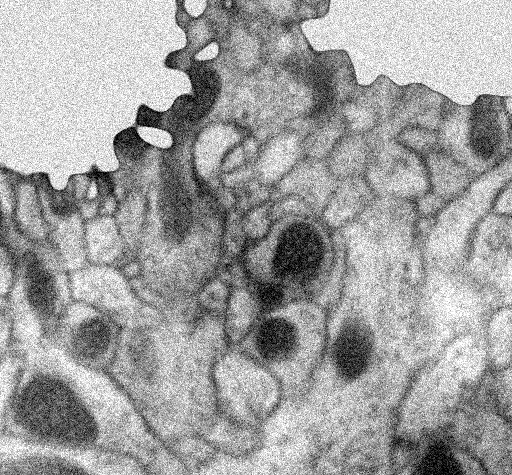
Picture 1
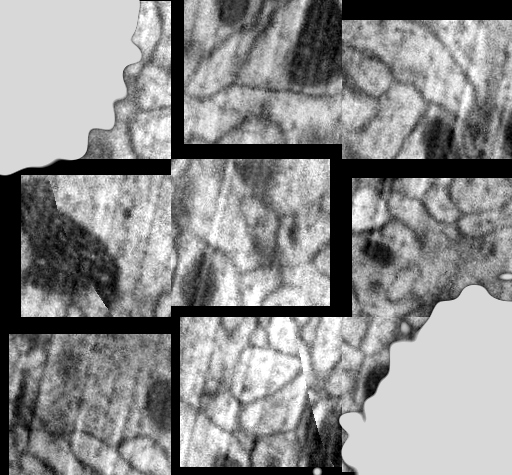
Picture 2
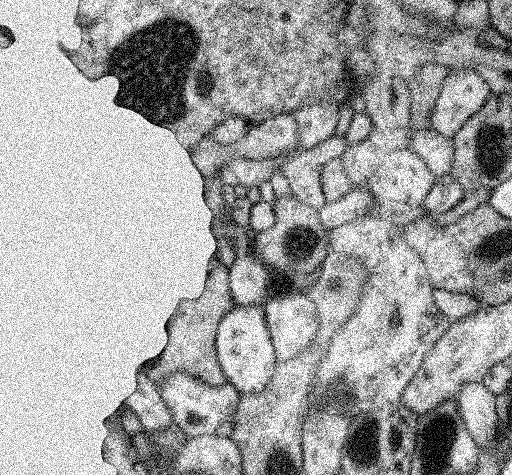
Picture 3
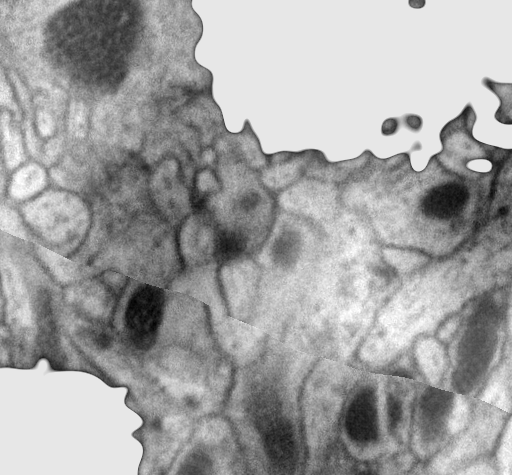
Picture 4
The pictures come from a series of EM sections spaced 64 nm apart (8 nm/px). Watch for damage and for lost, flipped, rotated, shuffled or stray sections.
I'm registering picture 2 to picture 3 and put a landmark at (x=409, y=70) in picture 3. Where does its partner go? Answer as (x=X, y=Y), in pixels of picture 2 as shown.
(x=276, y=208)

